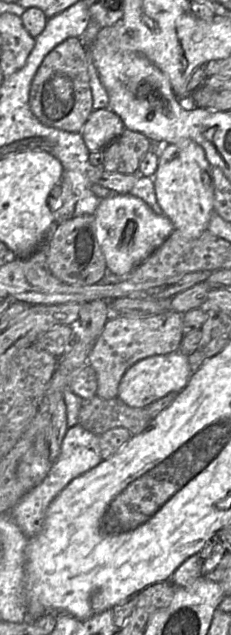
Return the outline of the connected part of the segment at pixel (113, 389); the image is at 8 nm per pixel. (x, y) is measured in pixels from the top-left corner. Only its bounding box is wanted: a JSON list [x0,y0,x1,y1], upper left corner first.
[87,311,184,400]

